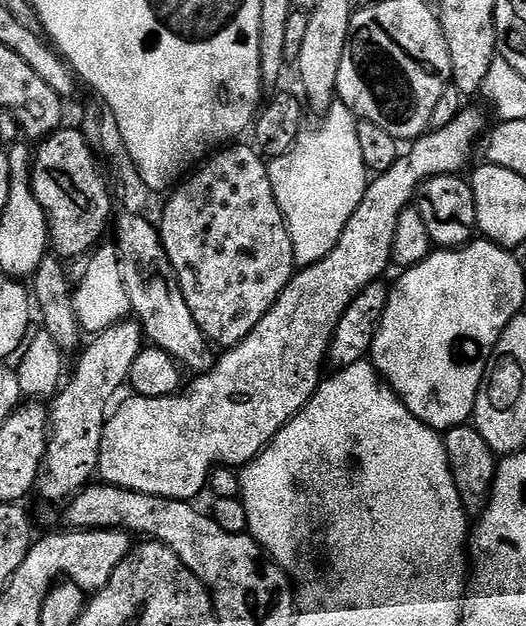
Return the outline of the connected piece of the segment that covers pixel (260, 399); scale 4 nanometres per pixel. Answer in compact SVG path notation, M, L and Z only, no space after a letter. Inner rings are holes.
M463 109L452 125L444 125L444 129L439 131L427 130L425 135L419 135L411 146L414 148L410 151L410 163L400 157L392 169L375 174L367 182L364 197L356 213L348 217L348 225L344 225L344 233L340 233L340 241L336 241L332 253L303 266L306 268L295 274L256 327L242 342L223 350L210 371L199 374L194 379L195 383L181 393L151 399L135 394L132 399L124 400L118 412L115 415L113 412L106 420L98 450L97 478L102 483L129 491L194 501L201 491L207 490L208 476L213 468L221 465L227 469L238 469L253 461L276 437L276 433L280 433L282 426L314 395L324 375L322 367L334 326L340 317L344 317L344 309L352 305L355 297L369 283L379 282L386 266L391 266L390 247L394 244L400 213L415 202L418 185L437 175L461 172L461 167L470 159L470 146L478 134L483 134L481 131L481 117L470 109Z

